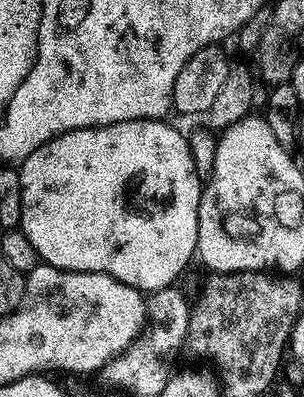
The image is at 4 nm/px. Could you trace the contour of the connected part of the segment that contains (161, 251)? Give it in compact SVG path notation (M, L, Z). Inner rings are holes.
M135 119L118 121L105 127L83 127L77 131L67 131L46 141L30 157L26 157L18 167L22 181L22 221L19 230L30 237L30 245L40 254L43 262L63 271L97 271L106 273L128 287L134 287L141 293L151 293L163 287L173 286L176 278L188 267L188 262L197 254L196 238L198 237L198 213L202 180L195 171L195 161L191 153L185 132L175 131L168 121L158 119Z

